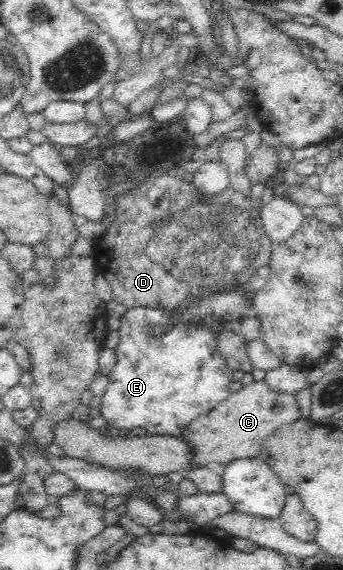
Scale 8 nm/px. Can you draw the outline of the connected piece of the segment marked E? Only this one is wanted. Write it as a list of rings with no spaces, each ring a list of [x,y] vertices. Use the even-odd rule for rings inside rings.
[[[245,288],[223,289],[203,297],[185,299],[173,313],[162,307],[131,307],[120,317],[120,343],[113,349],[117,364],[108,374],[109,383],[101,396],[100,415],[115,429],[145,427],[149,435],[181,436],[187,426],[202,413],[211,411],[231,393],[232,369],[219,354],[216,337],[235,319],[255,316],[251,300],[247,300]],[[145,325],[170,325],[171,329],[160,336],[147,332]]]

